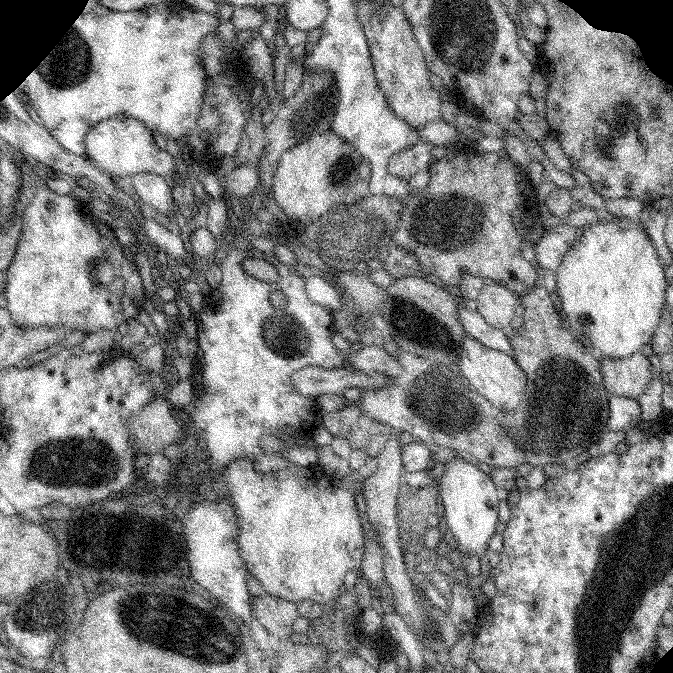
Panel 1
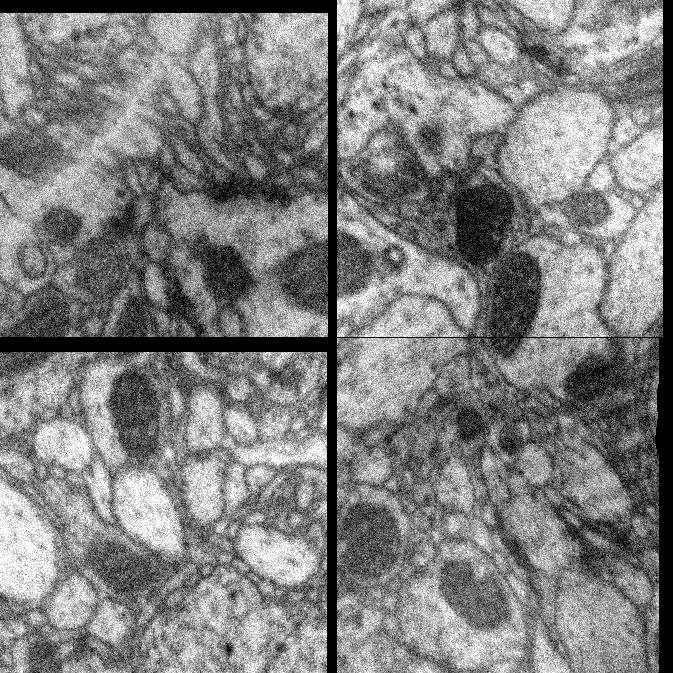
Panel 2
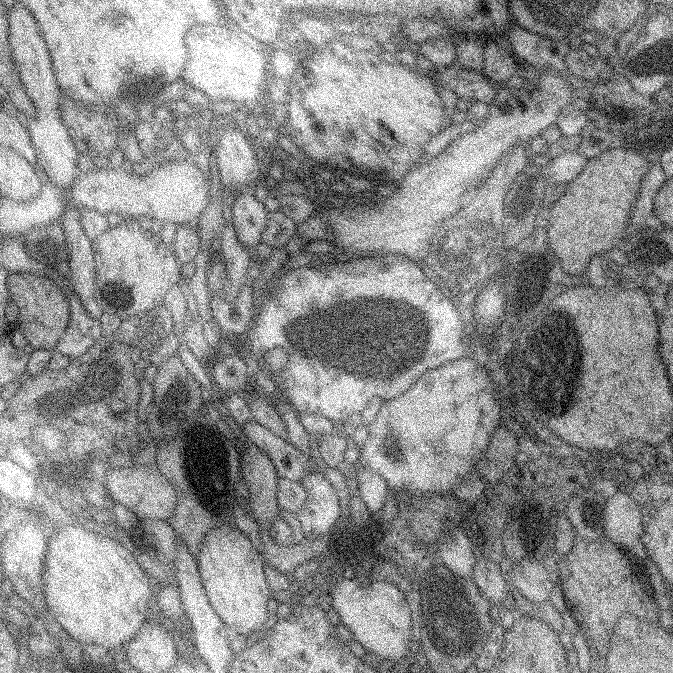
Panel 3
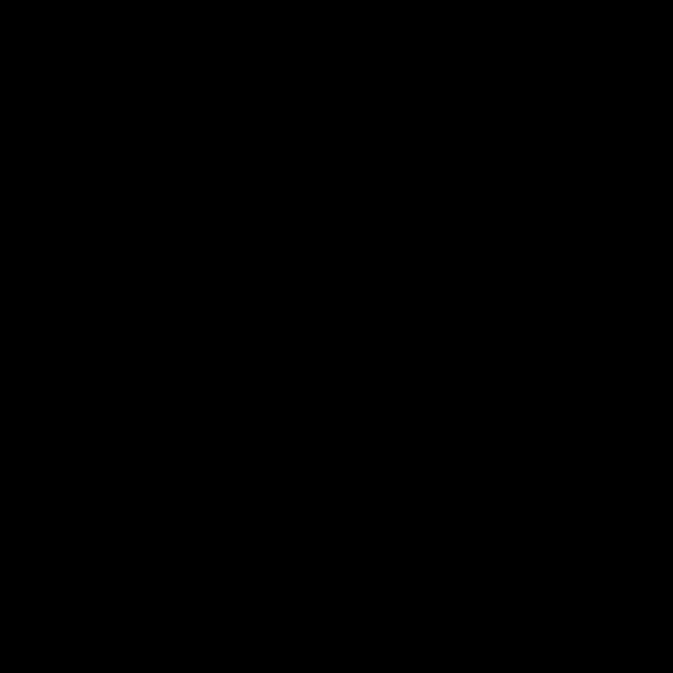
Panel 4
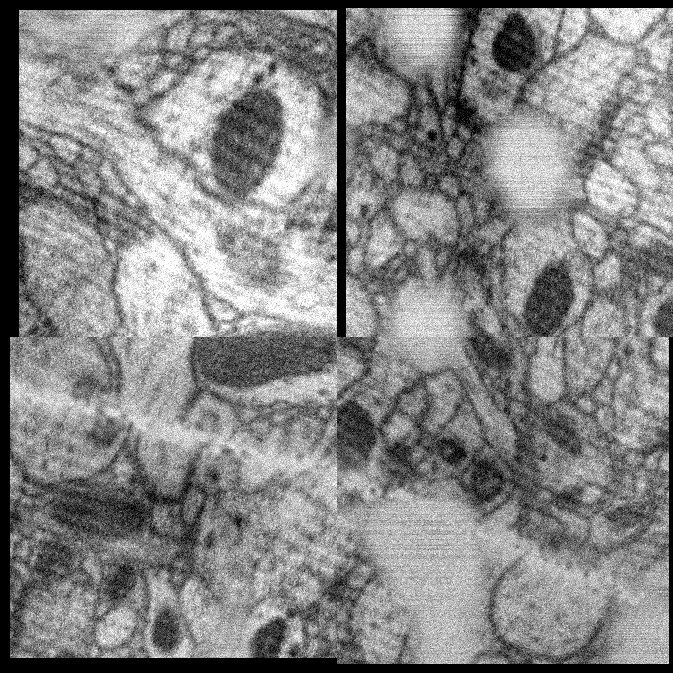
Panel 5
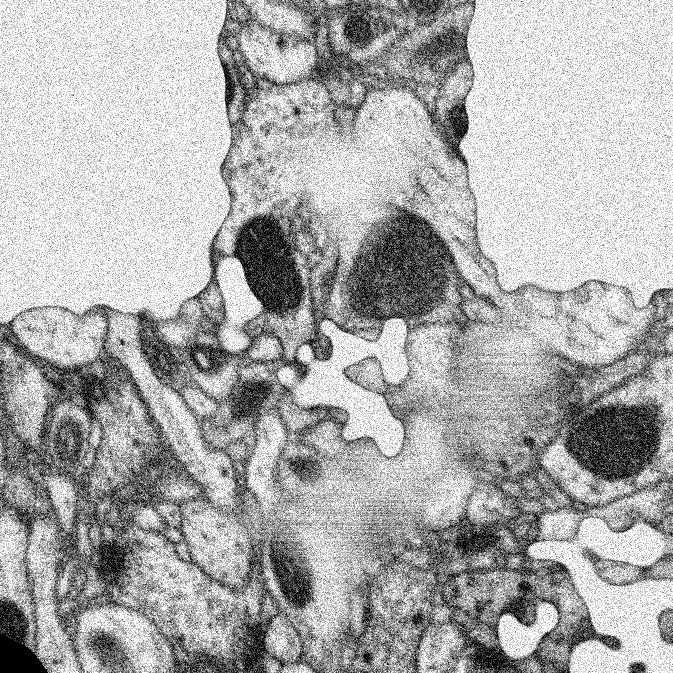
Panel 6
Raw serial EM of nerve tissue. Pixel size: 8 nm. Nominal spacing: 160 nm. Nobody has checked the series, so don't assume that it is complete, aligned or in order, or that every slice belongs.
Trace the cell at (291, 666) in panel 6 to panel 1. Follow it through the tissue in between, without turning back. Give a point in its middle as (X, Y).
(306, 9)

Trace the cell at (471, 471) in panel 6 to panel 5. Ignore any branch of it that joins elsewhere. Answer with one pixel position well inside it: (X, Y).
(423, 214)

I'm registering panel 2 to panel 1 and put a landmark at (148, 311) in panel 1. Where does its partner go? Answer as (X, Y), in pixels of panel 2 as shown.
(273, 128)

